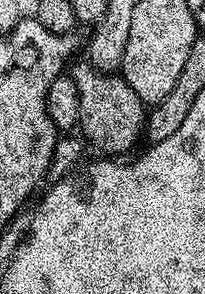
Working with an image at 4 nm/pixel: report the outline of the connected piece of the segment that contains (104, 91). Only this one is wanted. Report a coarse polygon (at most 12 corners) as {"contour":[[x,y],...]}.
{"contour":[[71,65],[79,131],[112,158],[145,135],[146,105],[123,76]]}

